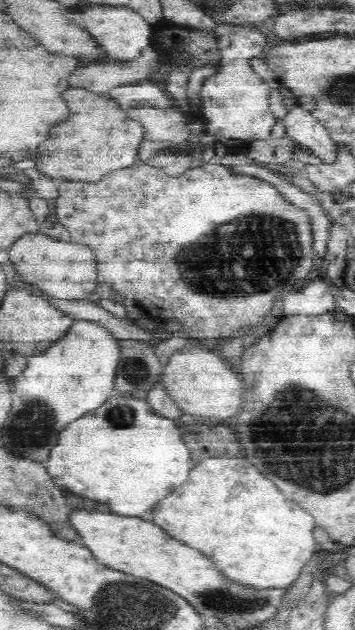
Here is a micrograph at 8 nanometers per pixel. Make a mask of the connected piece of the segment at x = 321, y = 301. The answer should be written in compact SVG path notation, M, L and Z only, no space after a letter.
M317 276L310 278L308 284L300 291L288 293L284 297L284 313L286 315L320 315L335 309L335 296L328 291L328 284Z

